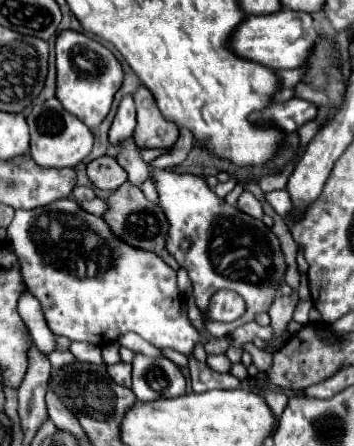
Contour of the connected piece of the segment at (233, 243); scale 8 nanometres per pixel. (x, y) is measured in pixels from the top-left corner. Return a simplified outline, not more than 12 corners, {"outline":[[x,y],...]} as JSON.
{"outline":[[151,167],[165,249],[205,315],[221,289],[267,311],[287,269],[275,233],[197,175]]}

